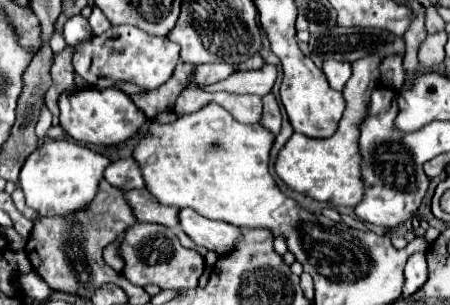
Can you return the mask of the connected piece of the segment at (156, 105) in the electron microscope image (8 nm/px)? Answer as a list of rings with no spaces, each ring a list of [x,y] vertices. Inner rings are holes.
[[[178,63],[174,75],[158,89],[158,91],[148,91],[148,93],[136,93],[132,95],[132,101],[136,103],[136,107],[140,111],[144,111],[144,115],[148,119],[156,117],[158,113],[164,113],[164,111],[172,111],[174,107],[174,101],[178,99],[180,91],[186,87],[188,83],[188,75],[190,75],[190,69],[194,69],[192,65],[186,65],[186,63]]]

